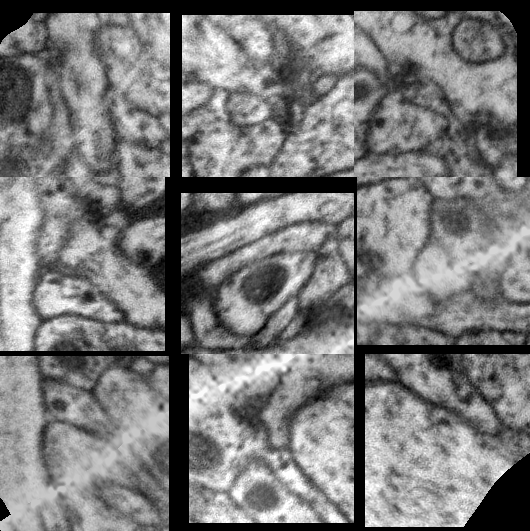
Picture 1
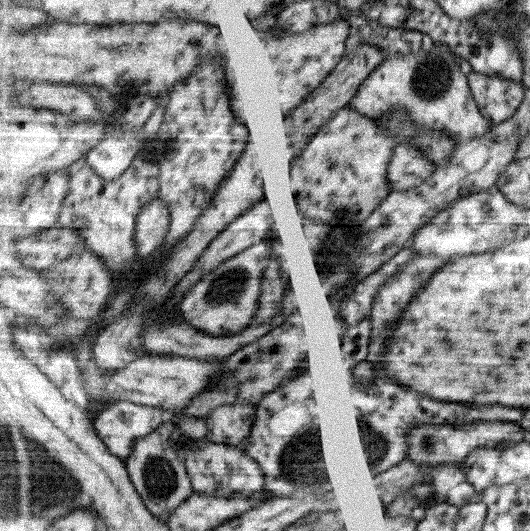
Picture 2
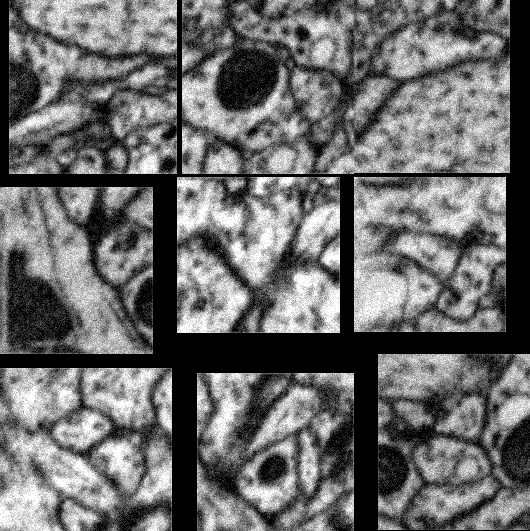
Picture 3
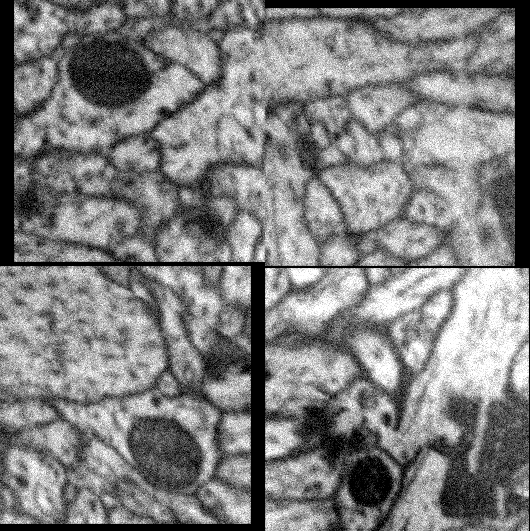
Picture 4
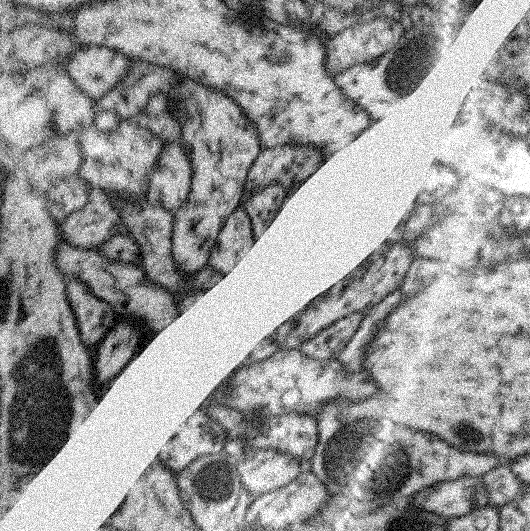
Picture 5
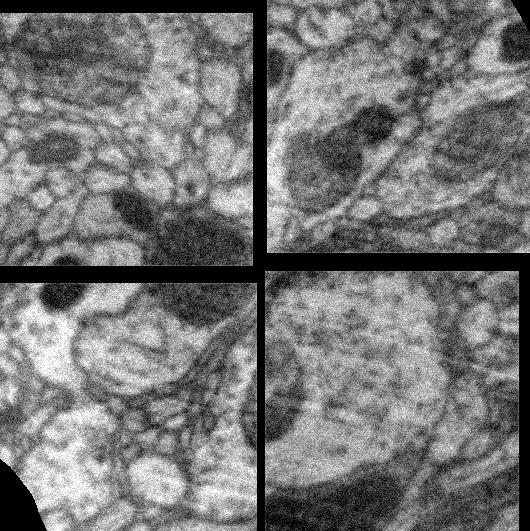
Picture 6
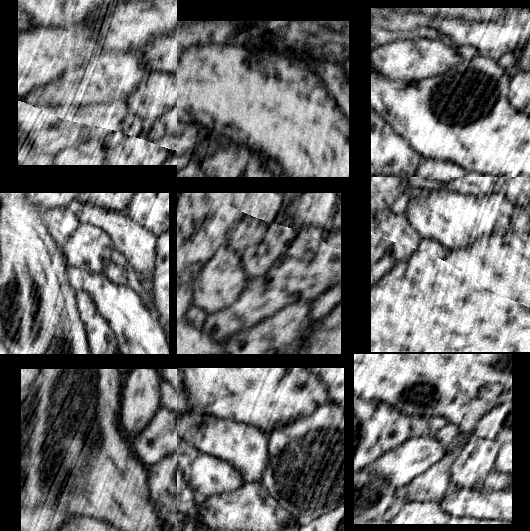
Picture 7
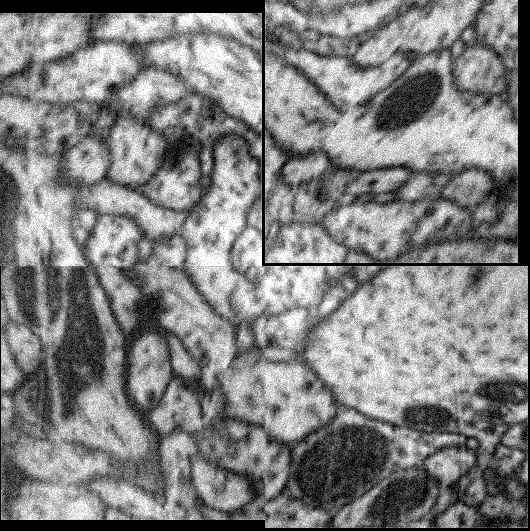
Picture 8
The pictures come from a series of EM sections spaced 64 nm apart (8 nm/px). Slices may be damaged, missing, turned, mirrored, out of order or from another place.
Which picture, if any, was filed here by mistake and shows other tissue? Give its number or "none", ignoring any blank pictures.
6

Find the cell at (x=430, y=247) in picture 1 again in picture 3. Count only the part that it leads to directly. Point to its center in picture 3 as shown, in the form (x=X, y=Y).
(x=222, y=162)

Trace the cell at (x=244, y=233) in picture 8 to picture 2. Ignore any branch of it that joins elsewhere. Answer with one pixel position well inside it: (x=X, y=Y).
(x=220, y=303)

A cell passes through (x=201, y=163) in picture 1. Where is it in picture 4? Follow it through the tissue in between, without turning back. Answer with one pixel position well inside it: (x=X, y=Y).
(x=374, y=197)

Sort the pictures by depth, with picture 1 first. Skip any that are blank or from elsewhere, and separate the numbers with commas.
1, 2, 3, 4, 5, 7, 8

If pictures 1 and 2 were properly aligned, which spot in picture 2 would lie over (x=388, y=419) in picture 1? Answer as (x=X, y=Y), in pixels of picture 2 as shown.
(x=473, y=298)

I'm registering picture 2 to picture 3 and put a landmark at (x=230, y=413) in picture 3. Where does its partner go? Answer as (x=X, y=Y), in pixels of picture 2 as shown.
(x=188, y=224)

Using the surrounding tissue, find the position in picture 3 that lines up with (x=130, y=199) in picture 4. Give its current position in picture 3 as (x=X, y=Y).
(x=379, y=30)

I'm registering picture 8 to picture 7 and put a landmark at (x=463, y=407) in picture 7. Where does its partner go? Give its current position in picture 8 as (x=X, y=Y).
(x=476, y=427)

